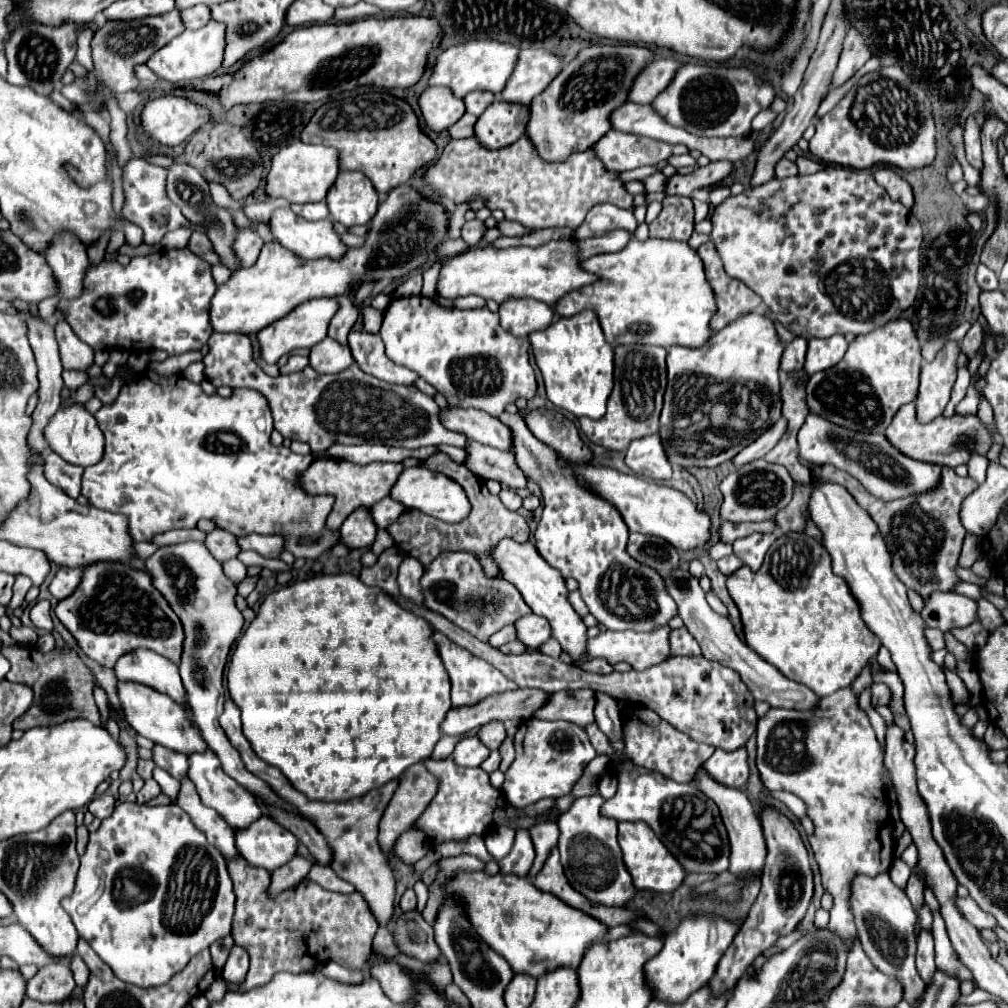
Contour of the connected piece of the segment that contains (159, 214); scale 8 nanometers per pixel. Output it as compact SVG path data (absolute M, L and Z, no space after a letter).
M131 158L125 166L123 166L123 216L129 218L129 222L137 224L143 228L145 232L145 244L157 244L167 232L175 230L175 228L189 228L191 232L201 232L207 234L207 226L205 224L193 224L191 220L187 220L183 216L183 212L169 200L167 196L167 188L165 188L165 168L147 164L143 158Z

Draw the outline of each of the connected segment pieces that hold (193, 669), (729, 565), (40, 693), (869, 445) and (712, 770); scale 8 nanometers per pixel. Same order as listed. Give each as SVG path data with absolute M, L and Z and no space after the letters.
M183 542L175 546L163 546L145 564L149 564L153 586L157 586L157 590L165 596L169 606L183 622L185 646L183 646L179 674L187 690L189 706L193 710L193 720L199 726L205 742L221 760L225 774L229 774L233 780L237 780L241 786L251 790L255 796L263 798L265 802L293 810L289 804L273 796L273 790L263 780L249 774L249 770L241 762L241 756L237 754L237 750L233 750L229 738L219 726L219 716L223 714L223 702L225 702L223 670L227 664L231 644L235 642L235 638L243 628L243 616L235 606L235 594L237 594L235 582L231 582L223 574L221 564L209 554L203 542Z
M727 556L727 558L721 558L719 562L717 562L717 566L719 566L719 570L725 574L725 576L729 576L729 574L733 574L737 568L741 568L743 566L743 562L737 558L737 556Z
M3 646L1 648L3 656L11 662L7 680L25 682L35 692L35 702L31 710L23 714L19 720L15 720L13 728L29 730L35 726L53 726L57 722L65 722L77 716L83 716L91 720L93 724L101 724L101 712L93 700L93 676L89 668L81 662L81 658L73 650L65 650L65 652L59 652L59 650L61 648L55 648L53 652L43 654L27 646L15 646L15 648Z
M809 414L799 430L799 458L815 464L833 464L849 472L863 484L869 494L877 496L883 502L935 490L941 482L943 470L939 464L919 462L905 456L885 438L885 434L861 434L845 430L841 426L825 422L823 418L817 418L815 414Z
M717 748L713 756L703 764L713 778L731 788L745 788L749 780L749 764L747 764L747 748L737 748L733 752Z

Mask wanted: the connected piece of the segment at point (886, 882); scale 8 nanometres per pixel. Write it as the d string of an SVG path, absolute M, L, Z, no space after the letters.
M883 872L875 878L857 876L857 880L853 882L851 910L855 916L861 946L865 950L865 954L869 956L869 960L877 966L877 970L895 978L903 986L903 998L909 1000L911 1004L915 1004L925 990L925 982L921 980L921 976L915 968L917 914L913 910L911 900L907 898L907 894L891 882L889 872Z

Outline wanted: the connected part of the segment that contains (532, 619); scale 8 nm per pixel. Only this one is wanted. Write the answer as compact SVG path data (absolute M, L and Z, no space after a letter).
M529 614L525 618L519 618L515 622L515 628L517 628L517 638L521 642L525 642L525 646L529 650L537 650L543 642L547 642L551 638L549 622L537 614Z

